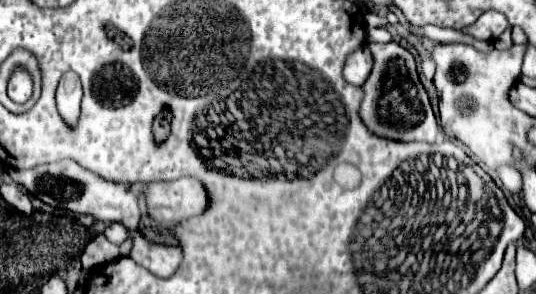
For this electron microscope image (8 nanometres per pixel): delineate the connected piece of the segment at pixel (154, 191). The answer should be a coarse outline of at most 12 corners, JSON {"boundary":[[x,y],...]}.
{"boundary":[[192,177],[144,181],[148,217],[162,227],[208,205]]}

